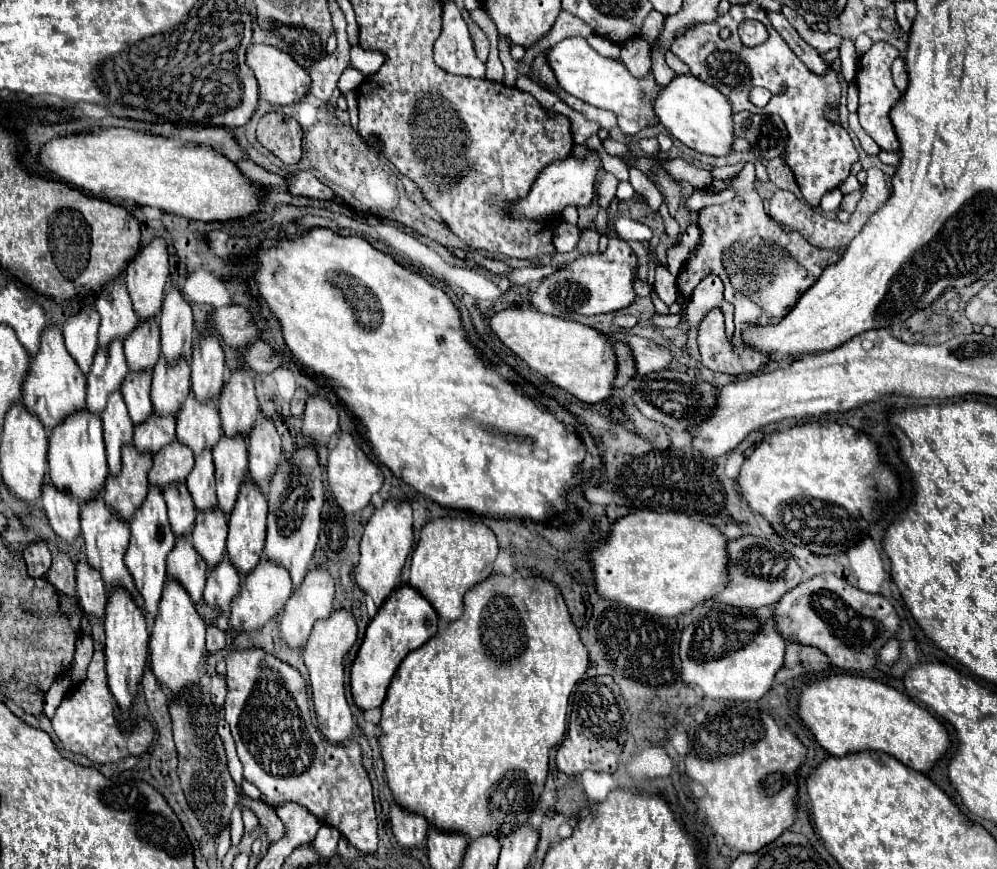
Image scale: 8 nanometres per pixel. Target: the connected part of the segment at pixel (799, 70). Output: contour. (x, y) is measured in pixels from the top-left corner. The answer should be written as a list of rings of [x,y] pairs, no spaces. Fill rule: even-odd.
[[[732,5],[726,15],[718,17],[718,21],[700,25],[698,29],[690,29],[682,37],[678,37],[678,41],[674,41],[672,45],[672,53],[690,67],[692,75],[716,87],[730,101],[734,113],[758,111],[758,107],[752,105],[748,99],[752,87],[764,87],[772,93],[772,99],[766,107],[762,107],[762,113],[778,115],[784,121],[788,143],[782,153],[782,161],[792,169],[804,199],[812,207],[818,207],[824,193],[840,187],[850,175],[852,165],[860,159],[850,135],[840,125],[828,125],[828,121],[824,119],[826,103],[838,103],[840,99],[840,83],[836,73],[830,71],[824,77],[812,73],[776,33],[768,19],[768,13],[760,5]],[[746,19],[756,19],[766,25],[770,39],[764,45],[752,49],[742,45],[738,37],[738,25]],[[722,27],[728,27],[732,31],[730,39],[720,39]]]

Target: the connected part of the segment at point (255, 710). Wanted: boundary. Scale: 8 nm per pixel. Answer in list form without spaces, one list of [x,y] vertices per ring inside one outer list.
[[[246,649],[236,651],[226,659],[226,685],[228,695],[224,703],[224,719],[232,729],[238,757],[244,767],[244,779],[260,789],[260,801],[270,805],[272,809],[284,803],[298,803],[304,809],[308,809],[320,823],[336,827],[352,847],[360,851],[376,849],[378,823],[374,813],[374,797],[368,773],[362,767],[360,747],[354,741],[348,741],[346,745],[330,745],[322,737],[322,733],[318,733],[314,725],[314,709],[308,703],[306,681],[302,679],[302,675],[294,667],[282,663],[278,657],[266,651]]]

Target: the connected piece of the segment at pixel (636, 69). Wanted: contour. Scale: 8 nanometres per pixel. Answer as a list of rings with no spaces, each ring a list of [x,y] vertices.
[[[635,37],[622,45],[621,58],[627,69],[637,78],[645,78],[651,70],[650,45]]]

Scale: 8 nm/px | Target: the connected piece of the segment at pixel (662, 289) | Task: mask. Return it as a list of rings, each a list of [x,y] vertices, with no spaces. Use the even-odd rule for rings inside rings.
[[[656,263],[656,291],[660,295],[660,299],[666,303],[666,305],[672,305],[672,301],[676,301],[676,277],[668,273],[666,265],[662,263]]]

